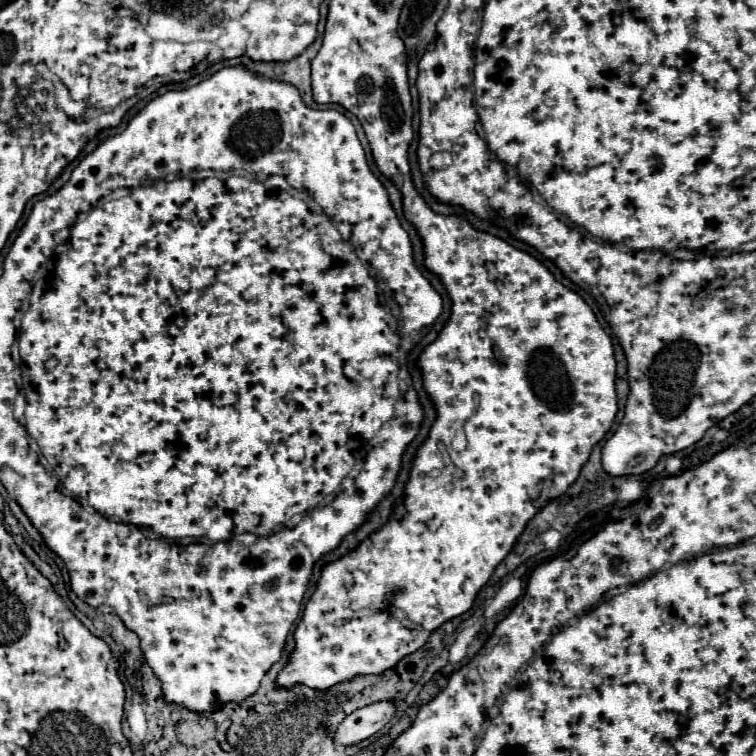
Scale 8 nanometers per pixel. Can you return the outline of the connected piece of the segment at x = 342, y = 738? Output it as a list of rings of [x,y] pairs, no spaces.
[[[376,702],[370,706],[364,706],[356,712],[352,712],[344,722],[338,726],[334,734],[336,746],[354,746],[372,734],[376,734],[380,728],[384,728],[396,712],[394,702]]]

